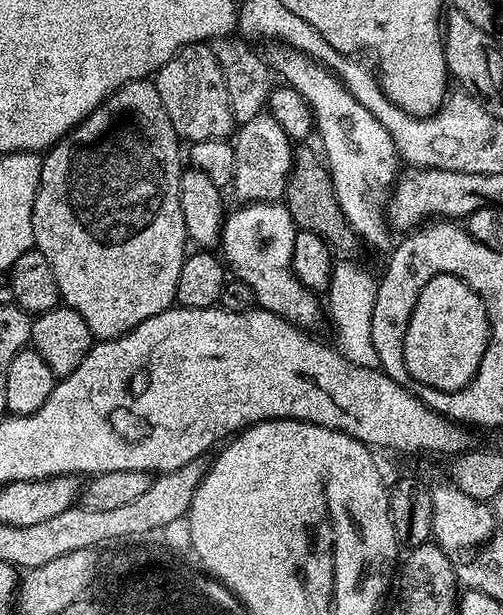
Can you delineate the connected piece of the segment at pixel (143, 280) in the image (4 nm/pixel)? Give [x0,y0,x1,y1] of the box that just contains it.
[32,79,189,340]

